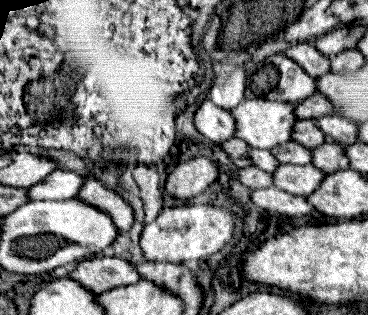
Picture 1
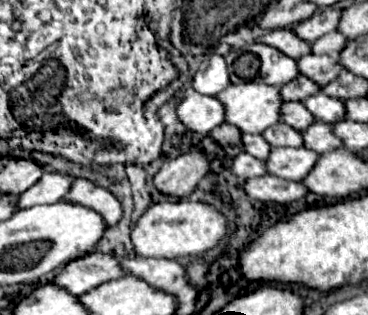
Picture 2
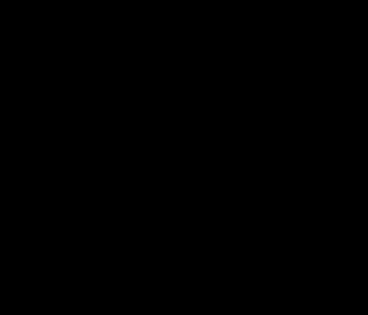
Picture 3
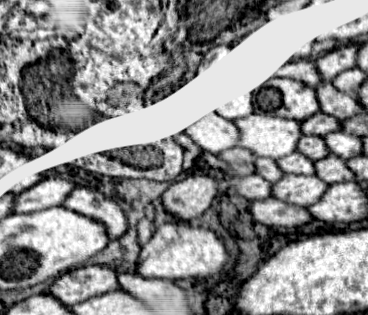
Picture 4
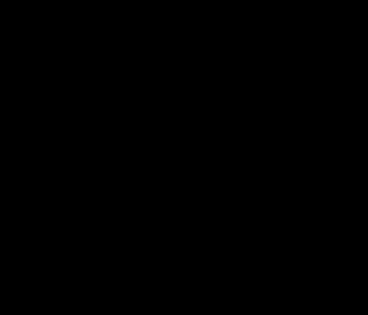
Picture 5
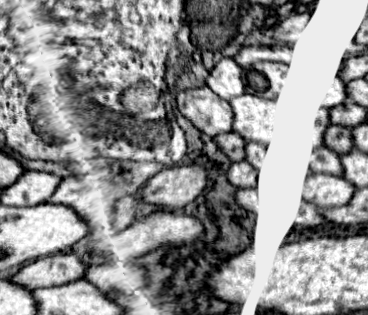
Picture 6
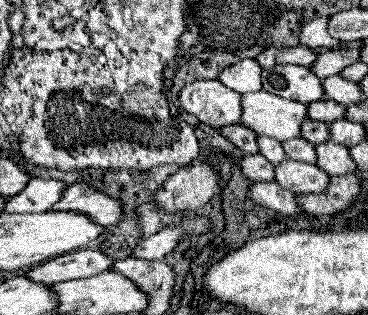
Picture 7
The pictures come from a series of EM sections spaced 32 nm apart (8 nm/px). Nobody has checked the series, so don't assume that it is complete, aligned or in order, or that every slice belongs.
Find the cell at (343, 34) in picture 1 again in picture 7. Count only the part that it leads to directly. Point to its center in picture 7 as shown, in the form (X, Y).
(332, 63)

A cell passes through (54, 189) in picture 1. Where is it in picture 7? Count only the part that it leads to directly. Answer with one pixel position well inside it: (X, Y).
(41, 195)

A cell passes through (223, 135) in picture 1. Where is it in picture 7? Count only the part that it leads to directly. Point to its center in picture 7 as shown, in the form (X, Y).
(212, 102)

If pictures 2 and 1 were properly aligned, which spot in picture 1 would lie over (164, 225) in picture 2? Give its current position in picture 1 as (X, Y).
(170, 233)

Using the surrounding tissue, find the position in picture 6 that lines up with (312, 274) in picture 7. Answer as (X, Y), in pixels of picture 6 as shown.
(318, 273)

